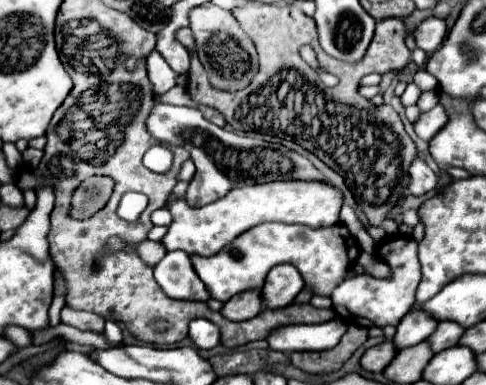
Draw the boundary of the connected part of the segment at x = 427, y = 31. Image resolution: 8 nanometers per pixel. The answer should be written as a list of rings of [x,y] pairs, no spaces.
[[[429,16],[429,18],[425,18],[425,20],[415,28],[413,36],[415,36],[415,40],[417,40],[417,46],[419,46],[421,50],[425,50],[427,54],[431,54],[431,52],[435,52],[435,48],[439,48],[439,44],[443,42],[445,32],[447,32],[445,20],[435,18],[435,16]]]

